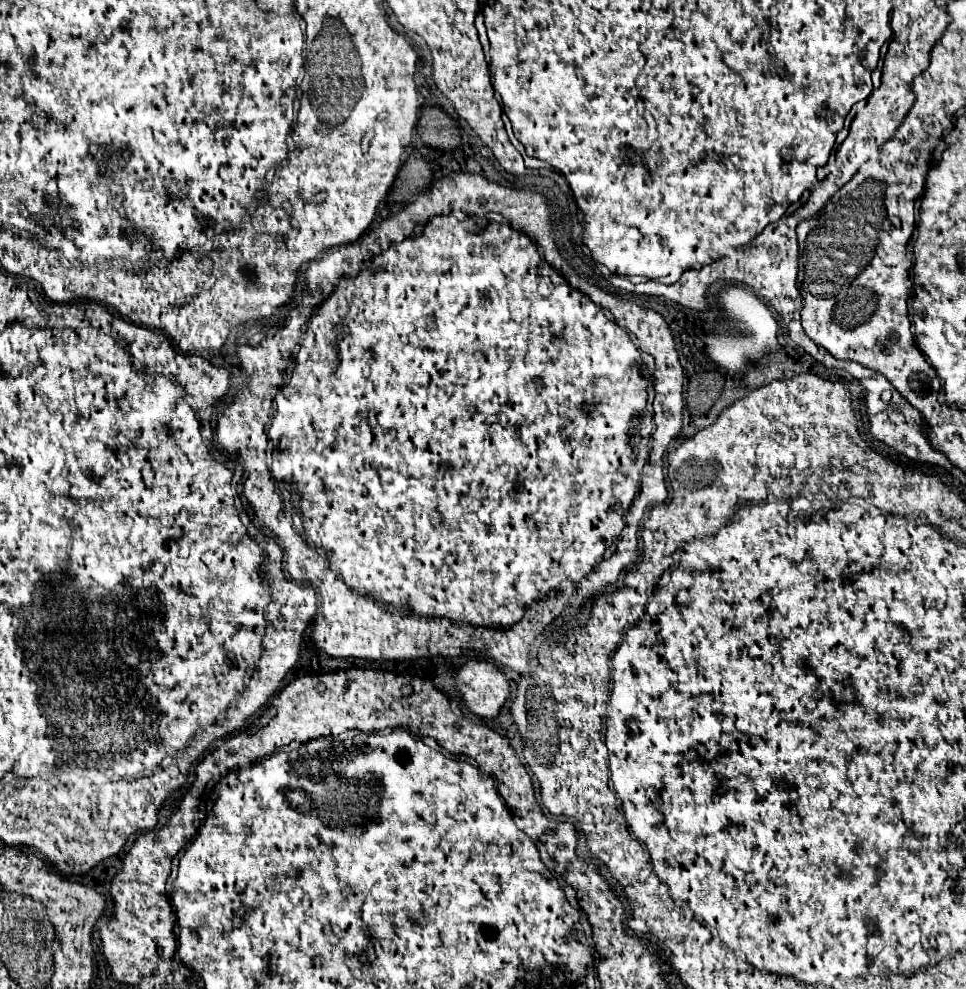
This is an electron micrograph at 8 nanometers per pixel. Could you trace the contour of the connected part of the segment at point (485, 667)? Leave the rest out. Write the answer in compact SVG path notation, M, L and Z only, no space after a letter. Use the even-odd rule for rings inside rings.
M471 660L457 672L457 686L467 708L481 718L495 718L507 702L511 688L503 670L485 660Z

